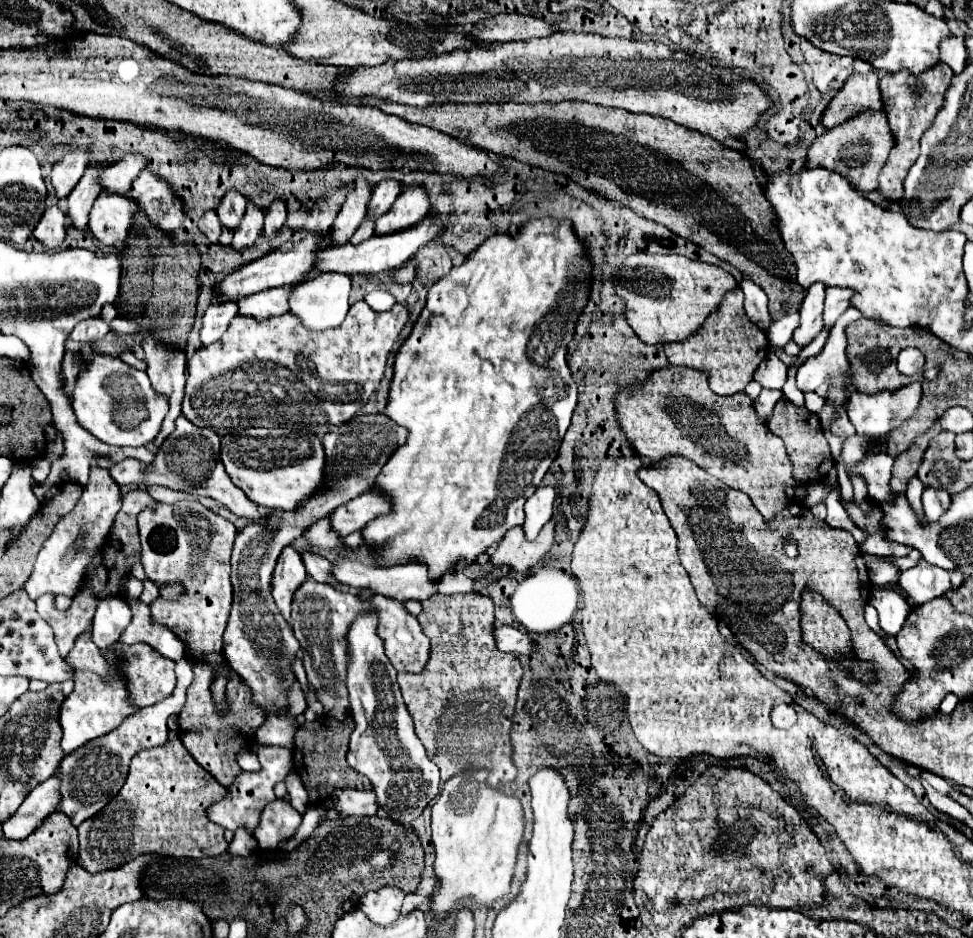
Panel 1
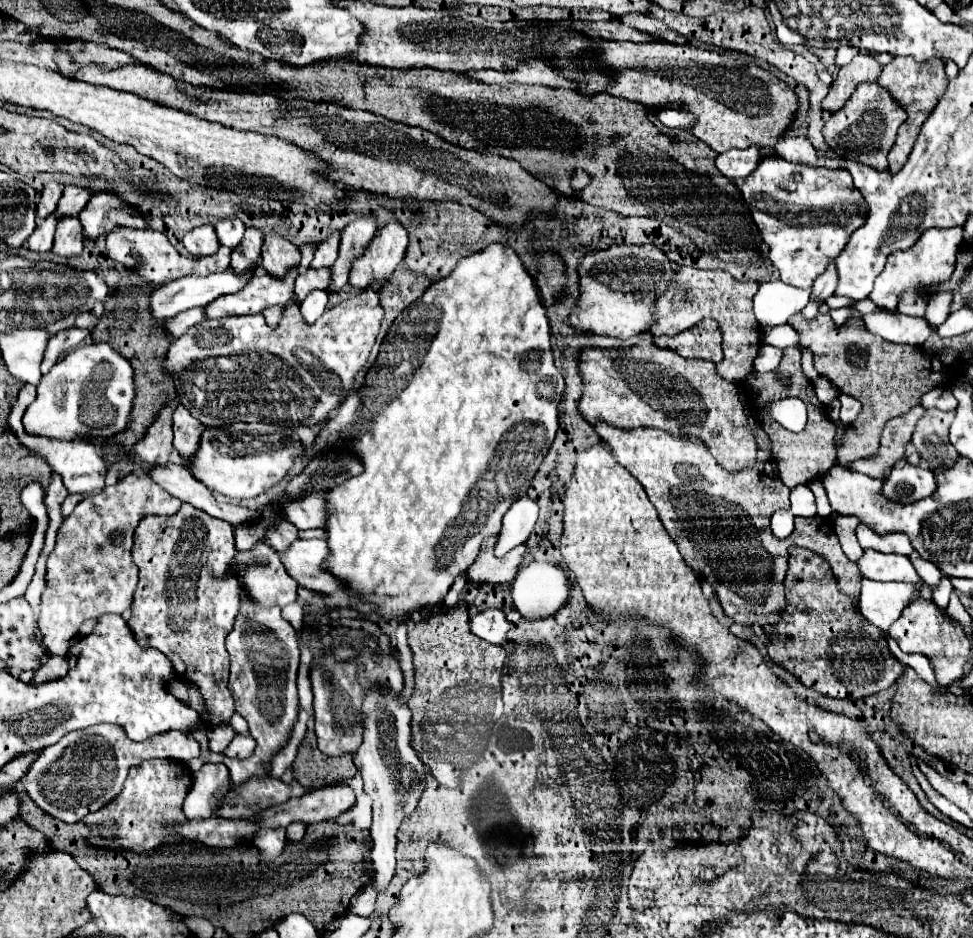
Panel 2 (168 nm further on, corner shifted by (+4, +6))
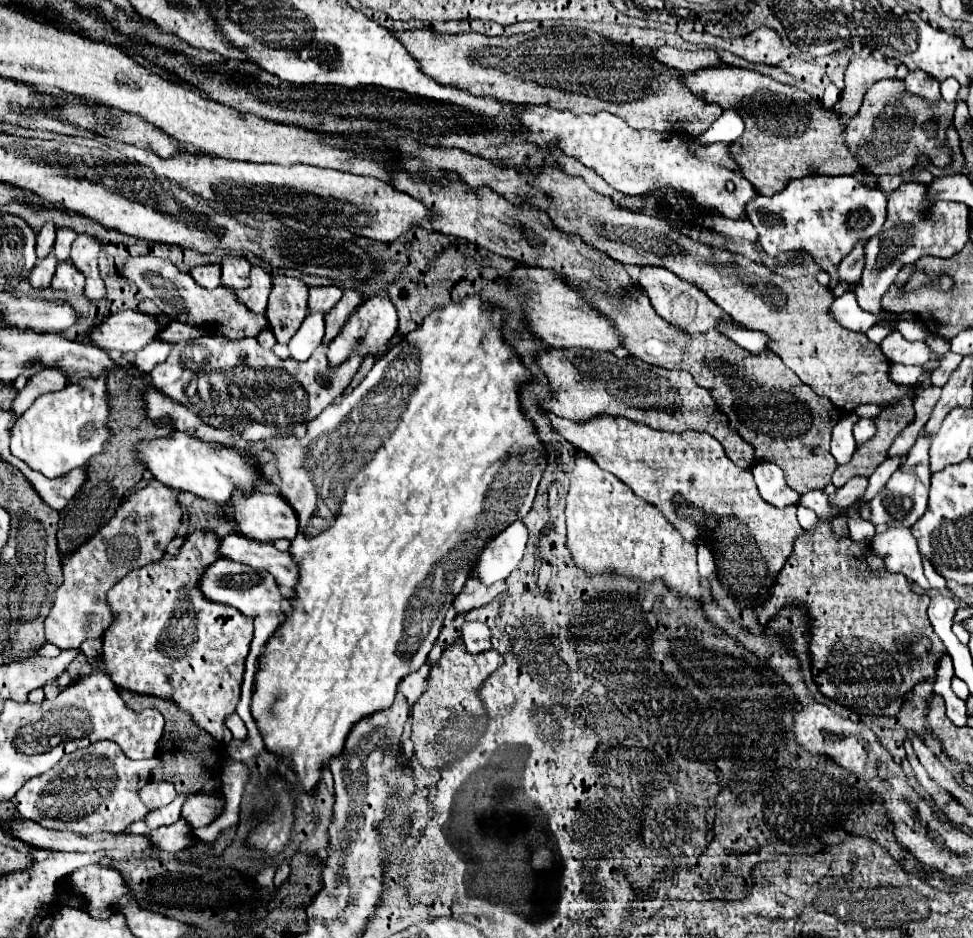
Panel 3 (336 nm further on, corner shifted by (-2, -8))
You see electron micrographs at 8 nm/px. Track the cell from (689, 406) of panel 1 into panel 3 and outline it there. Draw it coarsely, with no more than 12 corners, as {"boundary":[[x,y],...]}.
{"boundary":[[546,349],[536,401],[584,423],[706,431],[746,471],[754,449],[686,371]]}

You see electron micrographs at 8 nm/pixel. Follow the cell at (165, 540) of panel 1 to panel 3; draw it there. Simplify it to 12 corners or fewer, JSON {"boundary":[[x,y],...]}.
{"boundary":[[220,537],[106,595],[102,655],[116,687],[174,701],[228,745],[252,619],[206,601]]}

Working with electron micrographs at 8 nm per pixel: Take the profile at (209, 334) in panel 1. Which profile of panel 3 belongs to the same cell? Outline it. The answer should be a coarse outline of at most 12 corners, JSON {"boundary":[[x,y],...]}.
{"boundary":[[152,341],[132,357],[140,373],[150,373],[174,345]]}

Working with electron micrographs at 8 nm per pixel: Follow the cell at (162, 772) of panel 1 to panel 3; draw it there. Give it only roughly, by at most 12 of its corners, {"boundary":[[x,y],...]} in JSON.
{"boundary":[[148,781],[140,799],[150,811],[172,803],[176,789],[166,781]]}

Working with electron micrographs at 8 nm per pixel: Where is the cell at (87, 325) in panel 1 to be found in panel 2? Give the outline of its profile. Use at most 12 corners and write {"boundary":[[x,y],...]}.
{"boundary":[[70,327],[56,333],[46,347],[42,373],[46,375],[58,355],[76,347],[90,335],[88,329]]}

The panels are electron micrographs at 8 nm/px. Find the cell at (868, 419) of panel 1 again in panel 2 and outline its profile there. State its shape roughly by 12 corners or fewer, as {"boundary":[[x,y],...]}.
{"boundary":[[840,395],[840,419],[850,425],[860,413],[858,399]]}

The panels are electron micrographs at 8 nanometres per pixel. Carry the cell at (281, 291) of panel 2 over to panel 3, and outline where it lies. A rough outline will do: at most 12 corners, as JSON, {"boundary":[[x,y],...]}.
{"boundary":[[168,323],[160,341],[178,343],[212,335],[190,323]]}

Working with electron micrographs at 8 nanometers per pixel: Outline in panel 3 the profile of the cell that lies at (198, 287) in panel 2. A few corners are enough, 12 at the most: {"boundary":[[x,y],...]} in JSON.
{"boundary":[[140,311],[104,319],[88,335],[104,351],[136,353],[166,323]]}

